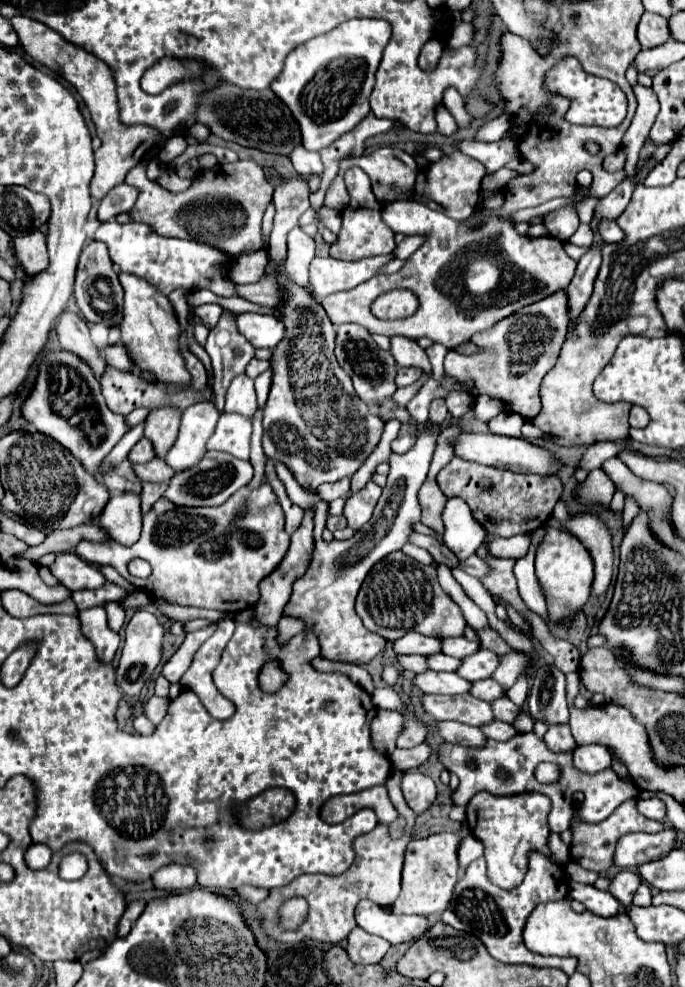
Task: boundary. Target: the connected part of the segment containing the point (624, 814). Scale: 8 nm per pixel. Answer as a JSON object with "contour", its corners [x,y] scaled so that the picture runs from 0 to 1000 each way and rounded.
{"contour":[[[920,810],[920,812],[911,812],[908,816],[902,816],[893,822],[893,826],[885,828],[882,832],[858,836],[858,834],[841,834],[841,830],[838,830],[832,840],[835,840],[835,856],[832,856],[835,870],[844,876],[850,876],[853,880],[879,884],[896,876],[896,860],[899,860],[899,854],[905,848],[928,843],[961,844],[969,840],[969,834],[952,832],[952,830],[943,830],[940,826],[934,826],[928,822],[928,810]]]}

